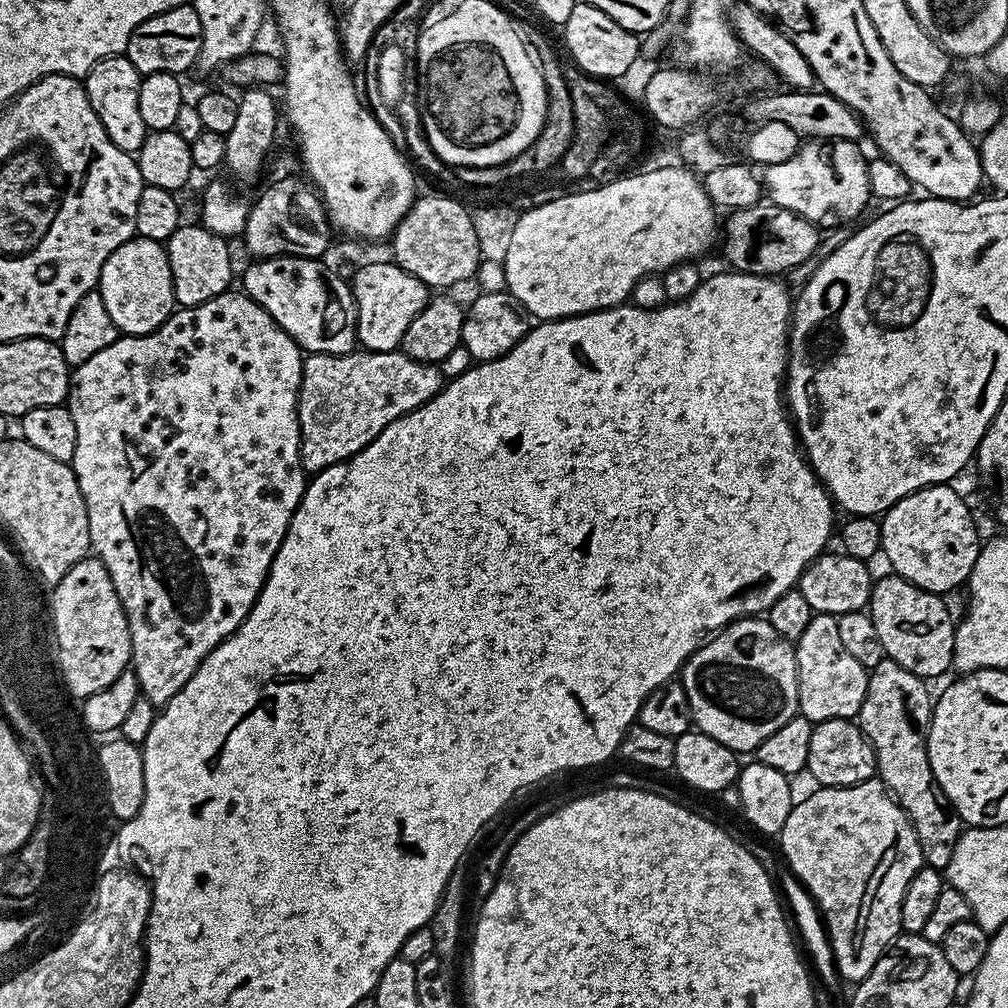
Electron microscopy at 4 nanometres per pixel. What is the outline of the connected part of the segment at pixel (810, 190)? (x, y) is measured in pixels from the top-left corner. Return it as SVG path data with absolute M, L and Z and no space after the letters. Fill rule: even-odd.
M838 140L824 147L816 142L801 143L788 161L763 169L762 184L767 199L824 230L832 230L835 224L850 223L863 214L872 196L868 160L856 148L859 147L855 140ZM820 148L824 149L820 152Z

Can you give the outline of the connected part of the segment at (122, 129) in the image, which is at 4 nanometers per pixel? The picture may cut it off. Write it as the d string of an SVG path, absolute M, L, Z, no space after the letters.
M127 55L111 56L99 60L82 83L86 90L86 98L90 98L90 106L94 106L94 114L98 114L98 122L102 122L102 130L118 146L118 150L133 154L142 150L142 142L146 142L149 130L146 122L142 122L142 114L138 110L138 90L142 73L130 62Z

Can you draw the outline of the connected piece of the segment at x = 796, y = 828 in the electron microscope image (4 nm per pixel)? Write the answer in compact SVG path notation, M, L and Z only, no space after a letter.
M880 779L864 780L850 788L820 786L815 790L817 792L810 793L801 804L800 801L793 803L778 843L792 867L791 875L812 893L816 907L822 913L837 973L851 982L859 982L870 974L878 958L901 935L902 898L906 886L910 886L914 874L924 864L924 855L911 820Z

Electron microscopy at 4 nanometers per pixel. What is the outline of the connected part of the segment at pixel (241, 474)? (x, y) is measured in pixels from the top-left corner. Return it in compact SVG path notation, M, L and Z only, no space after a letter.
M229 290L193 308L173 311L161 328L145 336L121 335L106 350L98 350L94 358L75 365L70 376L66 407L78 430L78 446L70 461L78 478L90 526L91 551L106 566L114 582L114 590L128 615L128 629L132 643L131 671L136 673L143 699L163 706L190 682L200 663L212 650L250 614L270 566L286 538L286 530L300 505L306 487L304 463L300 460L300 383L304 356L299 346L243 291Z

